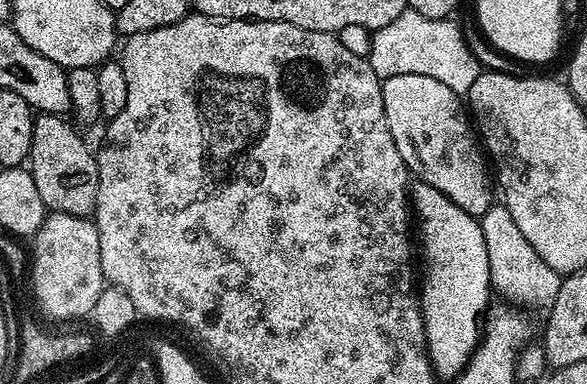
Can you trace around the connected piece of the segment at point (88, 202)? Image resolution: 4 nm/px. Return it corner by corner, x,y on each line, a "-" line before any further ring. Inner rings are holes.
41,112
34,119
34,138
30,142
30,154
26,161
34,178
34,186
38,186
38,195
42,197
48,212
61,212
75,216
91,217
96,210
98,198
98,162
96,152
88,149
88,144
76,133
77,125
71,119
54,112

